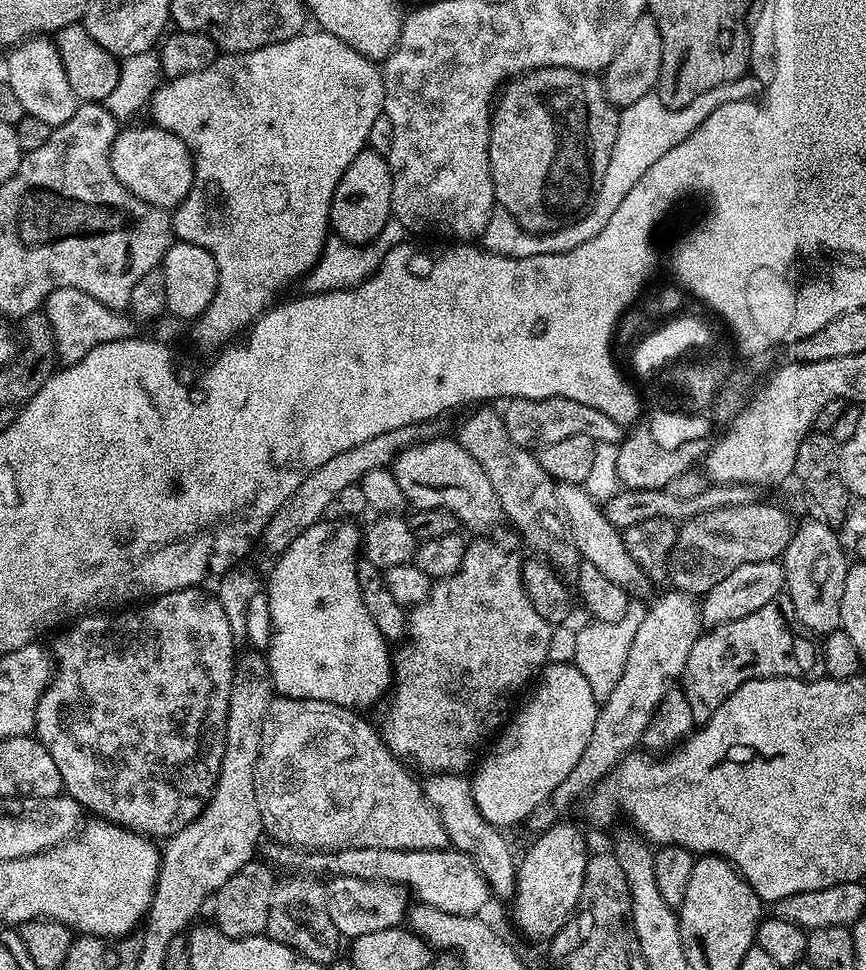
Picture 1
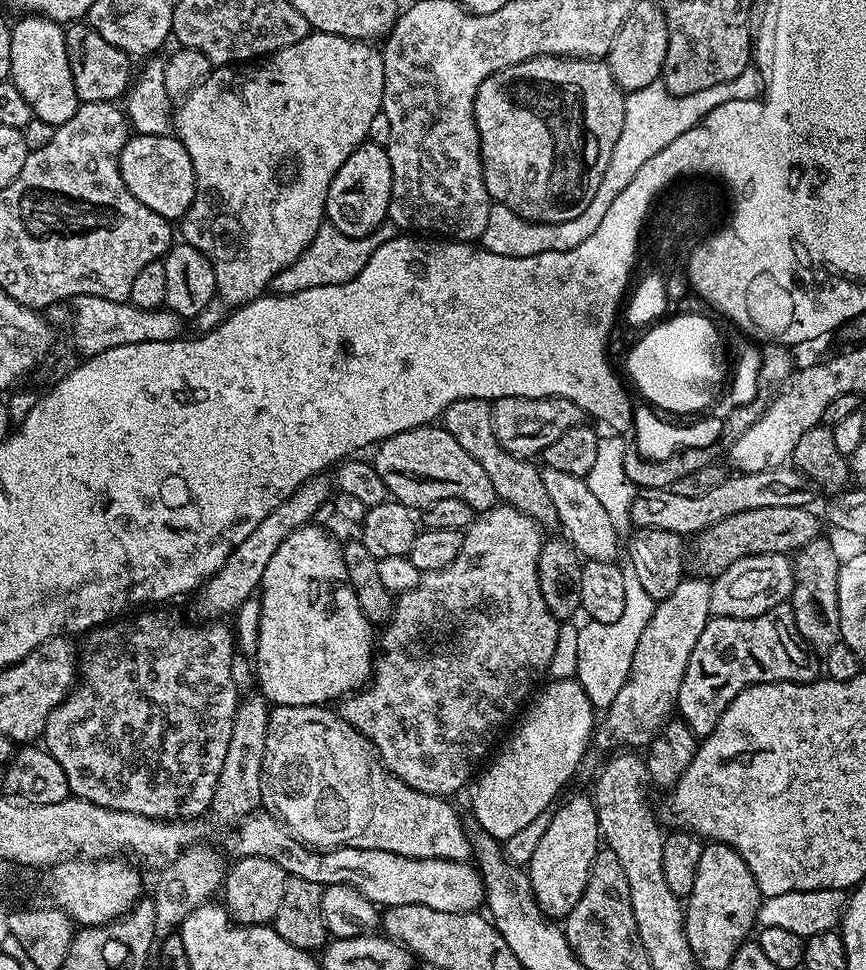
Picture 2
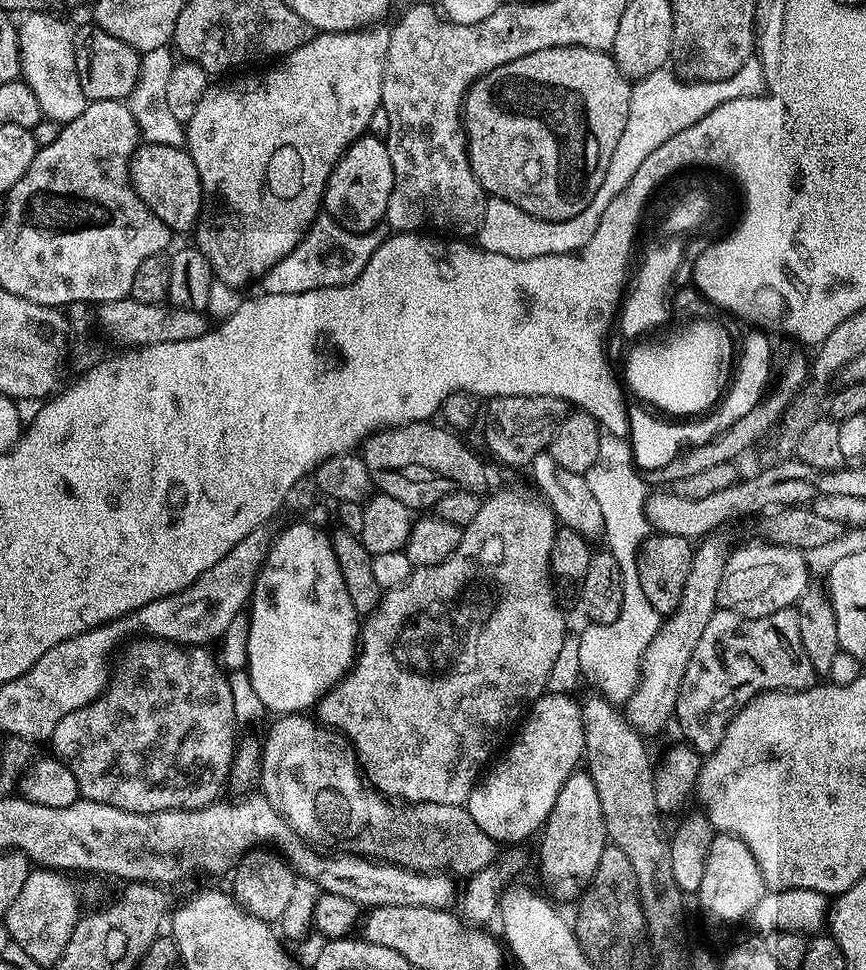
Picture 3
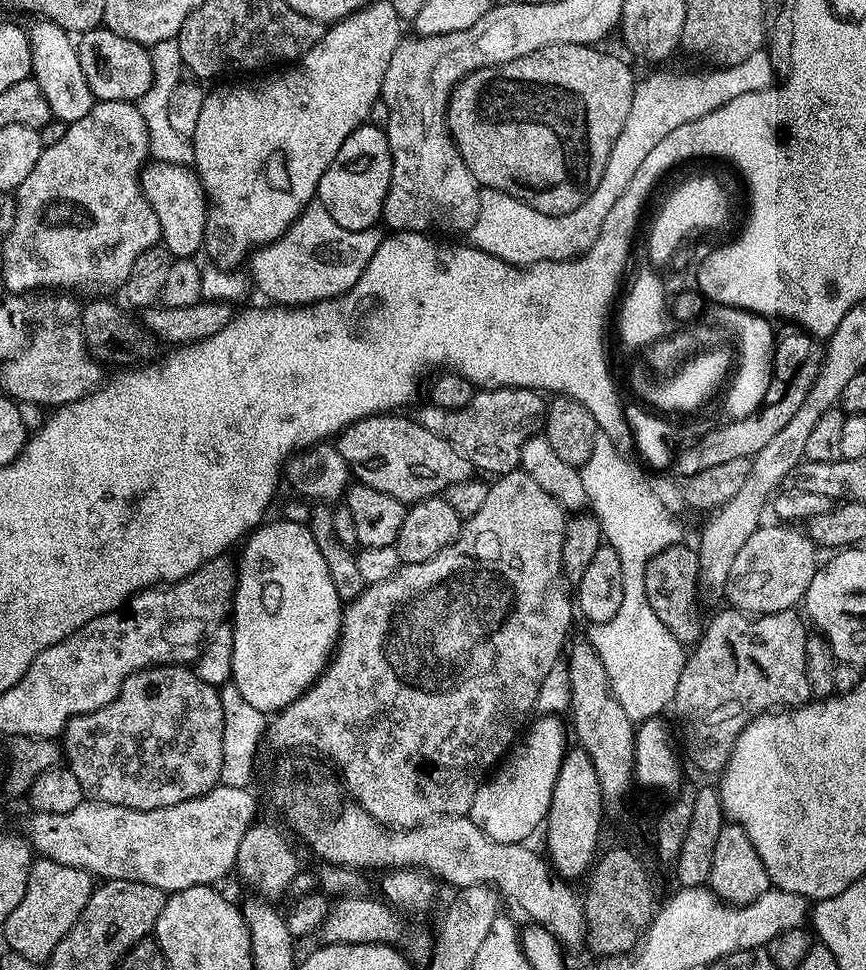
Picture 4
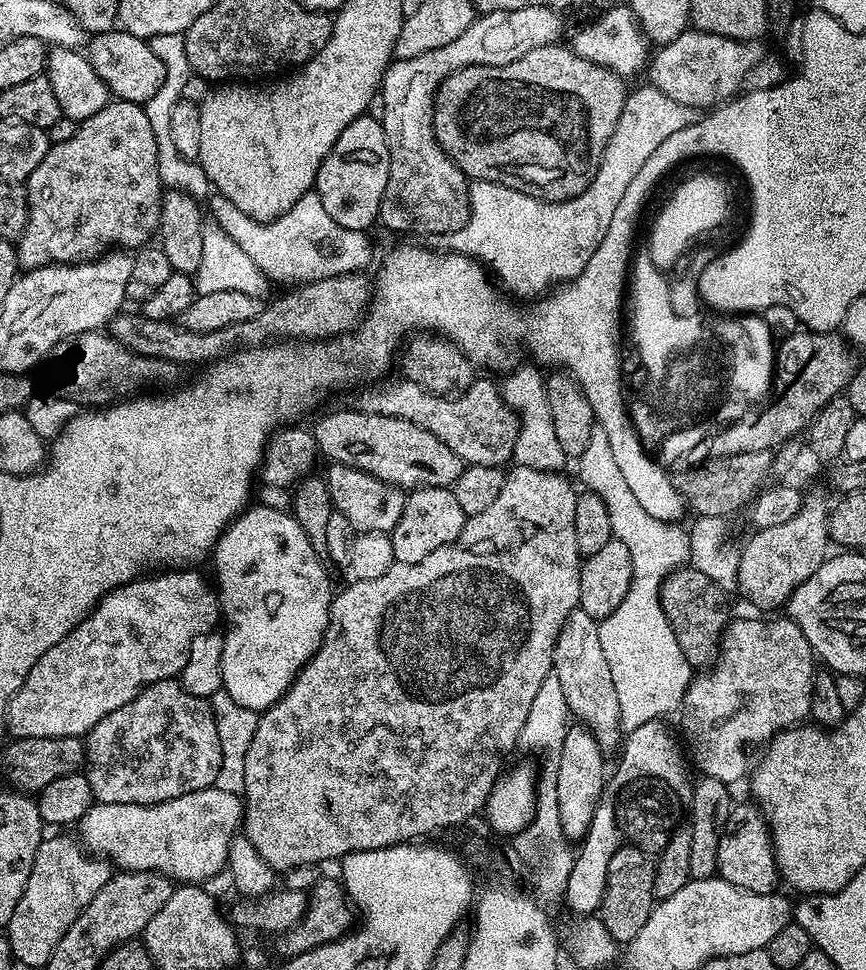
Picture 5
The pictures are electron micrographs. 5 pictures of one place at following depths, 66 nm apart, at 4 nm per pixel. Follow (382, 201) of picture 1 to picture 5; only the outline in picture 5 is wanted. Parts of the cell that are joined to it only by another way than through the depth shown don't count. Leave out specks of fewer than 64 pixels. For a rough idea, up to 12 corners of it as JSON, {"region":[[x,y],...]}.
{"region":[[365,114],[338,134],[314,191],[334,222],[380,219],[390,150]]}

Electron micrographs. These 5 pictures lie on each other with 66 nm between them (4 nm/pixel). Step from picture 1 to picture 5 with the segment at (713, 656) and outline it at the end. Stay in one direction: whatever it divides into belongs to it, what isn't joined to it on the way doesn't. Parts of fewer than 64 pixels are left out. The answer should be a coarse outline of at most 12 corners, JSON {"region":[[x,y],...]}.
{"region":[[733,619],[678,709],[703,775],[809,719],[794,621]]}

